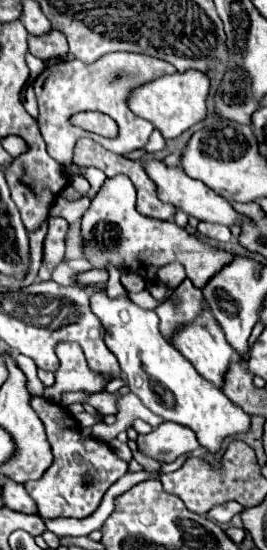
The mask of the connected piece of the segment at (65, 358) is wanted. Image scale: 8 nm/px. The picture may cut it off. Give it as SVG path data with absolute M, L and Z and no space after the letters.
M58 344L56 346L56 354L60 358L60 368L56 372L56 382L50 388L44 388L42 398L46 400L62 400L64 392L70 390L84 390L84 392L100 392L104 390L104 384L108 382L108 378L92 372L86 364L84 352L78 344Z

